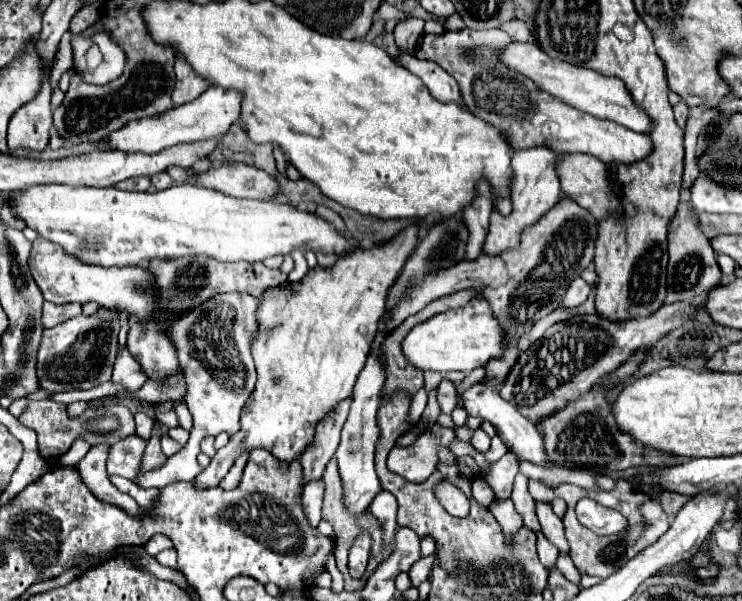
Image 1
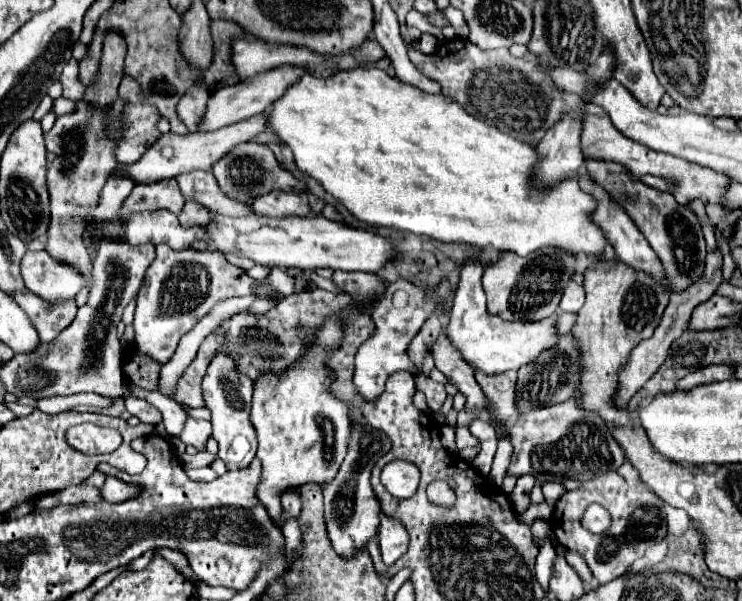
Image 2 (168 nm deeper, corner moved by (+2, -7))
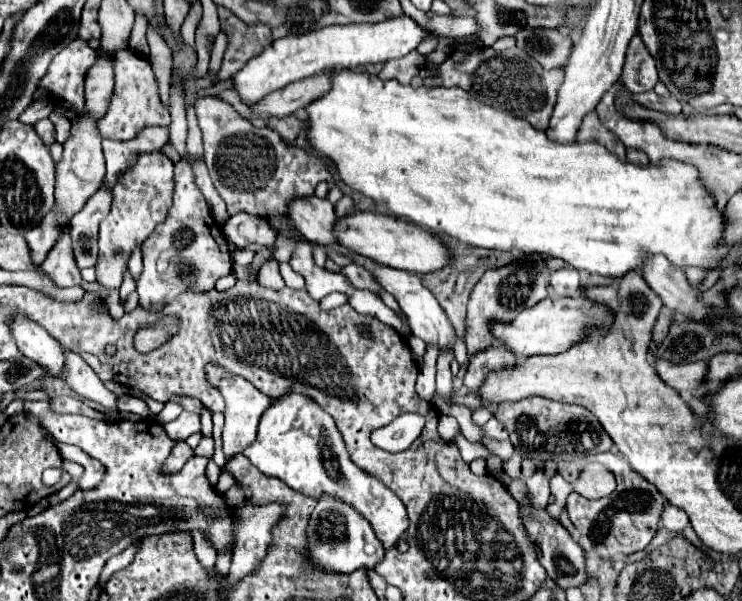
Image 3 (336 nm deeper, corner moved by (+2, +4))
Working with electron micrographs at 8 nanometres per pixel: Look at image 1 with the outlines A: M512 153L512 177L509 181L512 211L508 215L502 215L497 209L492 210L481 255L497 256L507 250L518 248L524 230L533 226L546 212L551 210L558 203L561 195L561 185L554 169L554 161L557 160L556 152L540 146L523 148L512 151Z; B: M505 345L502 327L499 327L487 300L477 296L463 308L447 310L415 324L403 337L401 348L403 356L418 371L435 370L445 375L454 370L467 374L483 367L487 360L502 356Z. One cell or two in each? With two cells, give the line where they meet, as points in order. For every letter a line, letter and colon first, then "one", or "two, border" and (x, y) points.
A: one
B: one

